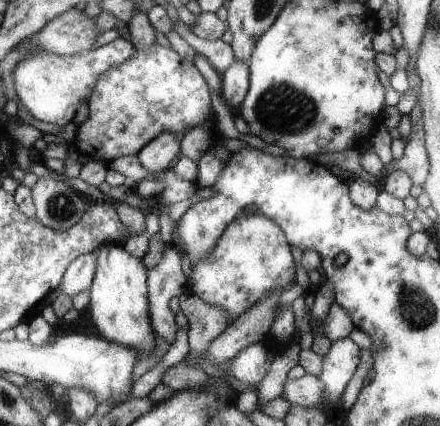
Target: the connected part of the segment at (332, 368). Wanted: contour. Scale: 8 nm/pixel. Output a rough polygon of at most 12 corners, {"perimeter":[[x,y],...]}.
{"perimeter":[[333,341],[323,357],[323,397],[328,408],[359,365],[359,345]]}

